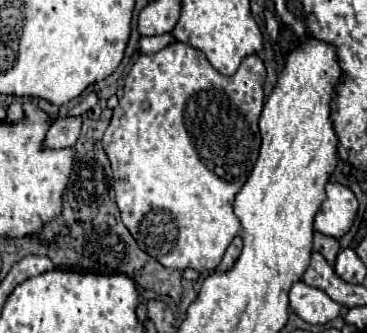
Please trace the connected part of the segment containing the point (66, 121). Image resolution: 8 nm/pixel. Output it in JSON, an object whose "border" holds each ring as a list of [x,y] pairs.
{"border":[[[82,115],[78,117],[58,117],[52,121],[44,145],[50,149],[64,149],[64,147],[72,147],[80,135],[80,127],[82,127]]]}

